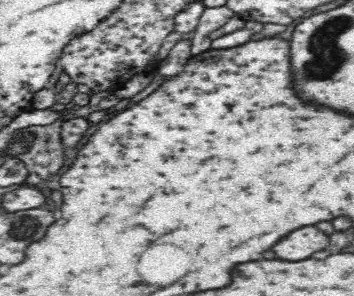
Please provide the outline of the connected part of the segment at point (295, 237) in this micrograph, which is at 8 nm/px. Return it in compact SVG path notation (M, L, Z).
M302 227L286 235L280 243L276 243L274 253L286 261L302 261L312 257L312 253L326 249L326 245L328 245L328 237L320 229Z

